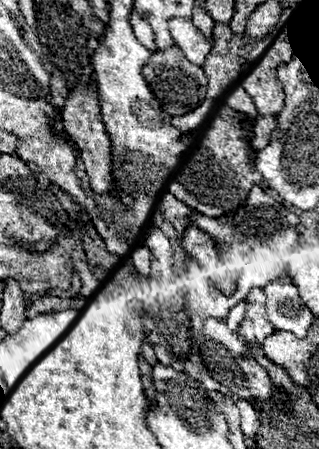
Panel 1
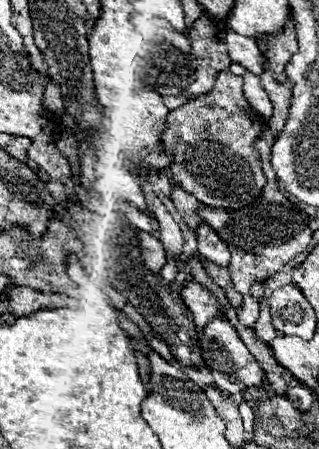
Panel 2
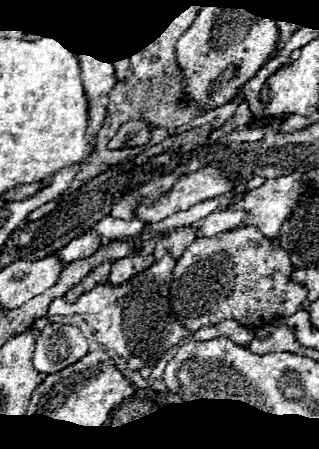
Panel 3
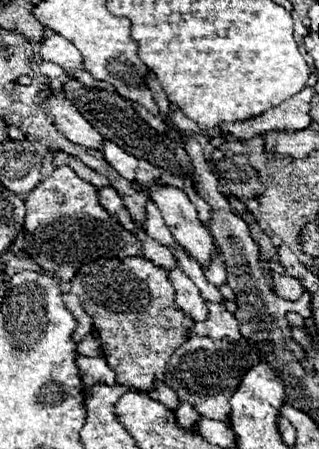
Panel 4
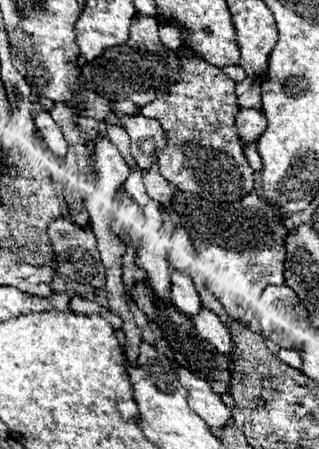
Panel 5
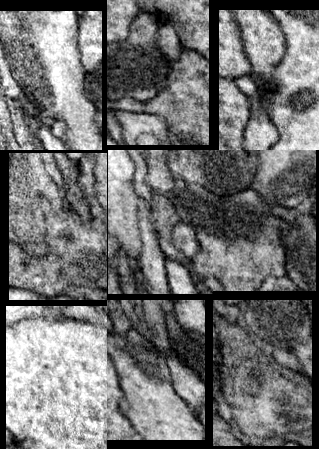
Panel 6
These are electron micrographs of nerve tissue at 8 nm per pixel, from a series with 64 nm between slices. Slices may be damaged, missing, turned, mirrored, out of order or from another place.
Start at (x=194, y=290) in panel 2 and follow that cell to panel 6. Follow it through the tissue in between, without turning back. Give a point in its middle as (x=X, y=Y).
(x=180, y=277)

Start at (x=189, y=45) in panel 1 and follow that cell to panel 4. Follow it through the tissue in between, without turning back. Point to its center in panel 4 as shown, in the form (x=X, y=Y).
(x=220, y=434)

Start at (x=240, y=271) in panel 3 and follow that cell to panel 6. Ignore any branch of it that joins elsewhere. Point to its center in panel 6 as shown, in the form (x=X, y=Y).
(x=199, y=102)

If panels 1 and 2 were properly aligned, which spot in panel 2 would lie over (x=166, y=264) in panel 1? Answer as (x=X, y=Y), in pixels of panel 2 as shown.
(x=184, y=262)

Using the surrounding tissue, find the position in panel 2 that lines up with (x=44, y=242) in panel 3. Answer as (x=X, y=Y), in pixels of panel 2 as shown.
(x=185, y=332)

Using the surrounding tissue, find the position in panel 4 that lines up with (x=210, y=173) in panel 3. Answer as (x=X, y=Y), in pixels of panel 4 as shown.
(x=224, y=258)

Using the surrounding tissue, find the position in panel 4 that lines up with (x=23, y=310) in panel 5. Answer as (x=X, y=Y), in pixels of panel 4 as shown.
(x=276, y=110)

